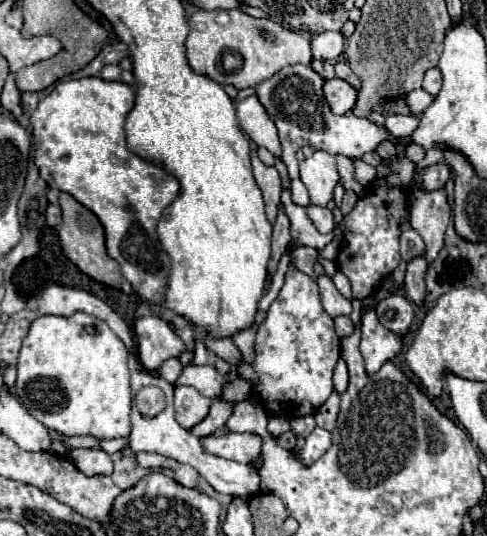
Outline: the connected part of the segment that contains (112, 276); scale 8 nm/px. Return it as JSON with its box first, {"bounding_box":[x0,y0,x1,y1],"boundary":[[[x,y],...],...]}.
{"bounding_box":[58,193,130,293],"boundary":[[[60,193],[58,195],[58,205],[62,209],[62,223],[58,227],[58,237],[60,237],[60,243],[62,243],[62,251],[64,255],[84,273],[88,275],[90,279],[98,281],[98,283],[104,283],[108,287],[114,287],[114,289],[120,289],[124,293],[130,293],[130,283],[122,277],[120,273],[120,265],[108,257],[106,253],[106,245],[104,245],[104,229],[100,225],[100,221],[96,219],[96,215],[92,211],[88,211],[84,205],[80,205],[72,195],[68,193]]]}

